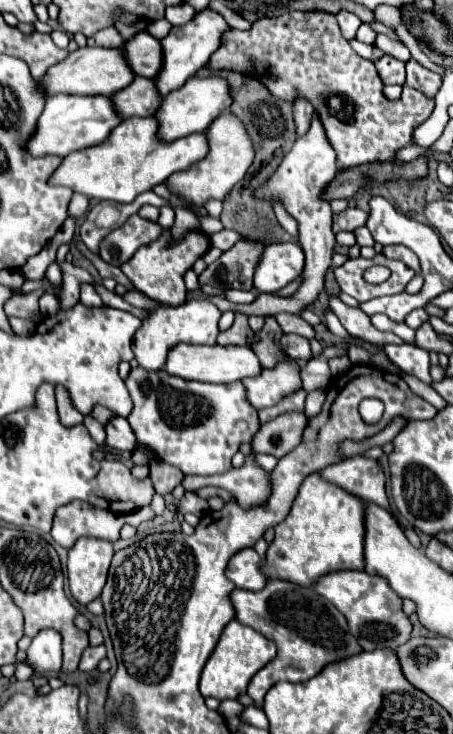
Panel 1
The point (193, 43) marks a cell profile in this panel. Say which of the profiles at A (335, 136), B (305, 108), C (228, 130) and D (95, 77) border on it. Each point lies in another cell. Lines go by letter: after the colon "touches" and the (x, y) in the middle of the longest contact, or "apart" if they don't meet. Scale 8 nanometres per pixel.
A: touches (219, 46)
B: apart
C: apart
D: apart

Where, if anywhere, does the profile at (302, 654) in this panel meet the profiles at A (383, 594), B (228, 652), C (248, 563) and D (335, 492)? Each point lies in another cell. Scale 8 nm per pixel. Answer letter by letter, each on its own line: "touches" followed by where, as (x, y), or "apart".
A: touches (341, 614)
B: touches (265, 638)
C: touches (253, 590)
D: touches (291, 582)

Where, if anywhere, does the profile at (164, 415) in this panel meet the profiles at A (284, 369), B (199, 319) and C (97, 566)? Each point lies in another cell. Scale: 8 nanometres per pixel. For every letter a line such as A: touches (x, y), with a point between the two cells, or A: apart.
A: touches (247, 396)
B: touches (149, 369)
C: apart

